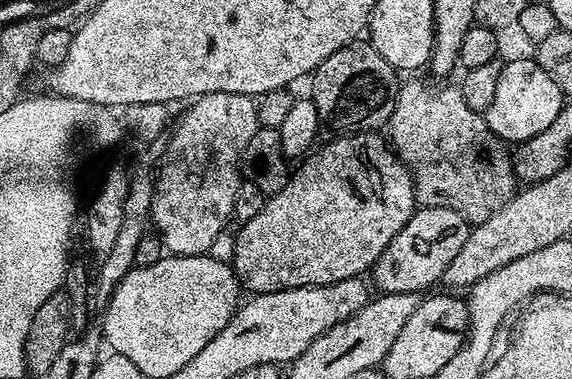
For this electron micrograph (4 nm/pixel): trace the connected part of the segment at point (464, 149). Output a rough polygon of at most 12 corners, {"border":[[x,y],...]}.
{"border":[[403,80],[388,140],[423,209],[473,227],[514,198],[511,150],[457,84]]}

